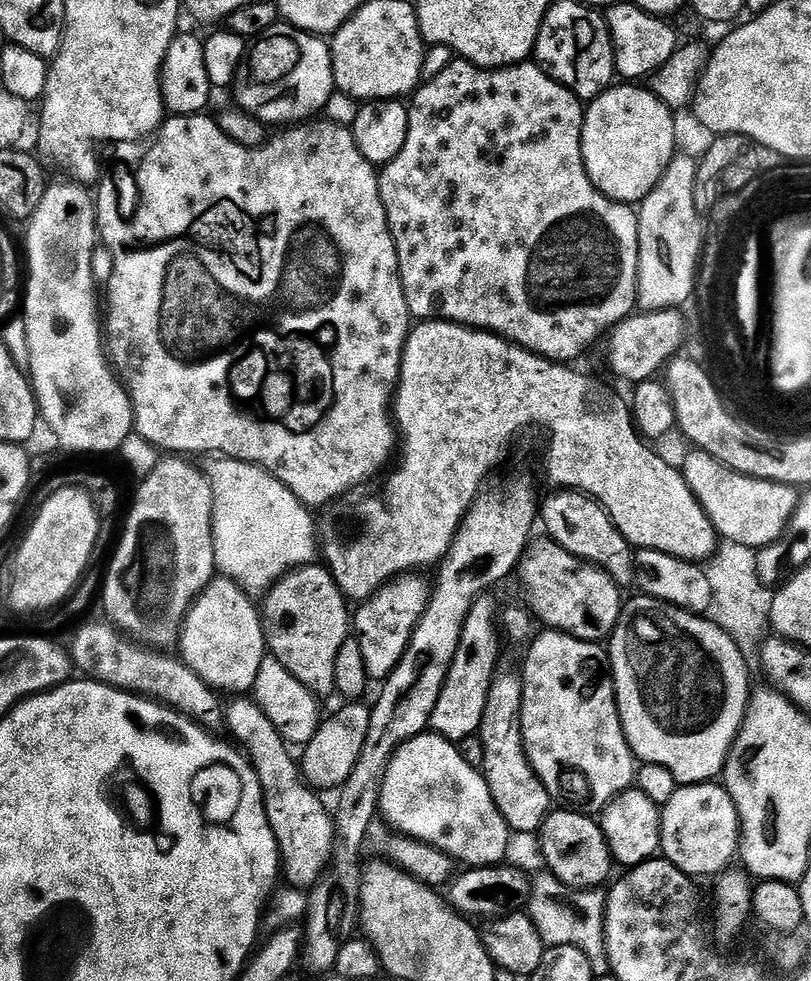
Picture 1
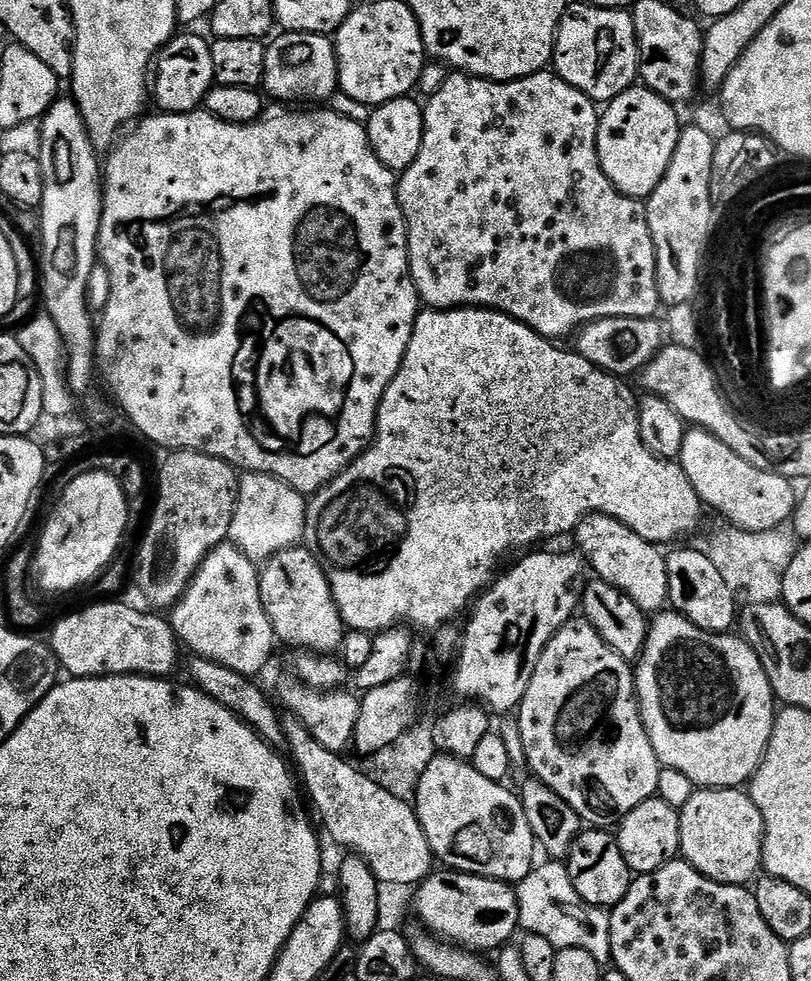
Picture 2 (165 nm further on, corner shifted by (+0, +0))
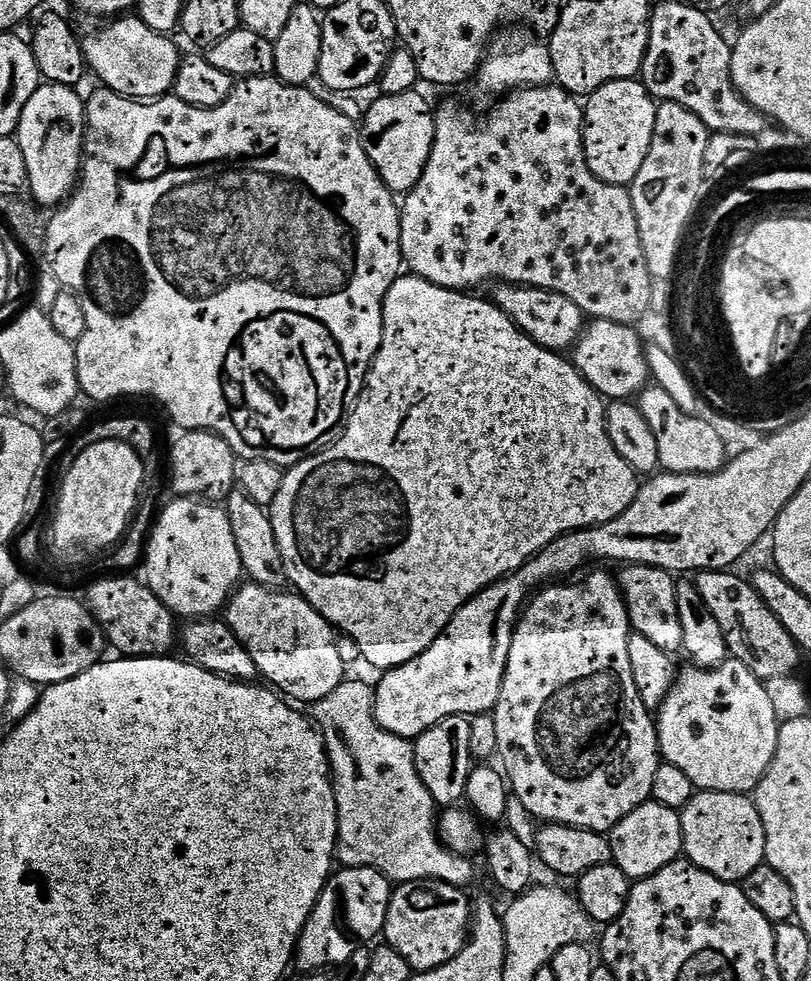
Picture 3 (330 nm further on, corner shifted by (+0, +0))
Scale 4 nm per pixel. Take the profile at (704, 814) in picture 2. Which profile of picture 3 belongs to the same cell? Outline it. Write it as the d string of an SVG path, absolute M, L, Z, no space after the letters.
M697 791L680 812L681 838L684 840L683 855L687 863L701 868L714 878L729 882L743 882L754 869L765 863L764 827L755 803L747 795L738 792Z

